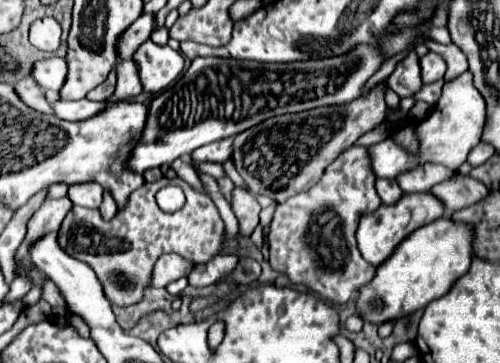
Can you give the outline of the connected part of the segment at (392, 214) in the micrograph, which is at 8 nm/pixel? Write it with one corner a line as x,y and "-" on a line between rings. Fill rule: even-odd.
428,191
426,193
406,193
402,199
398,199
398,203
380,205
376,211
372,211
360,219
360,227
356,231
358,249
368,263
378,267
384,259
390,257
390,253
396,249
396,245
404,237
408,237
418,227
424,227
424,225
440,219
442,215
444,215
444,203
436,195
432,195
-
416,215
420,215
420,217
416,217

